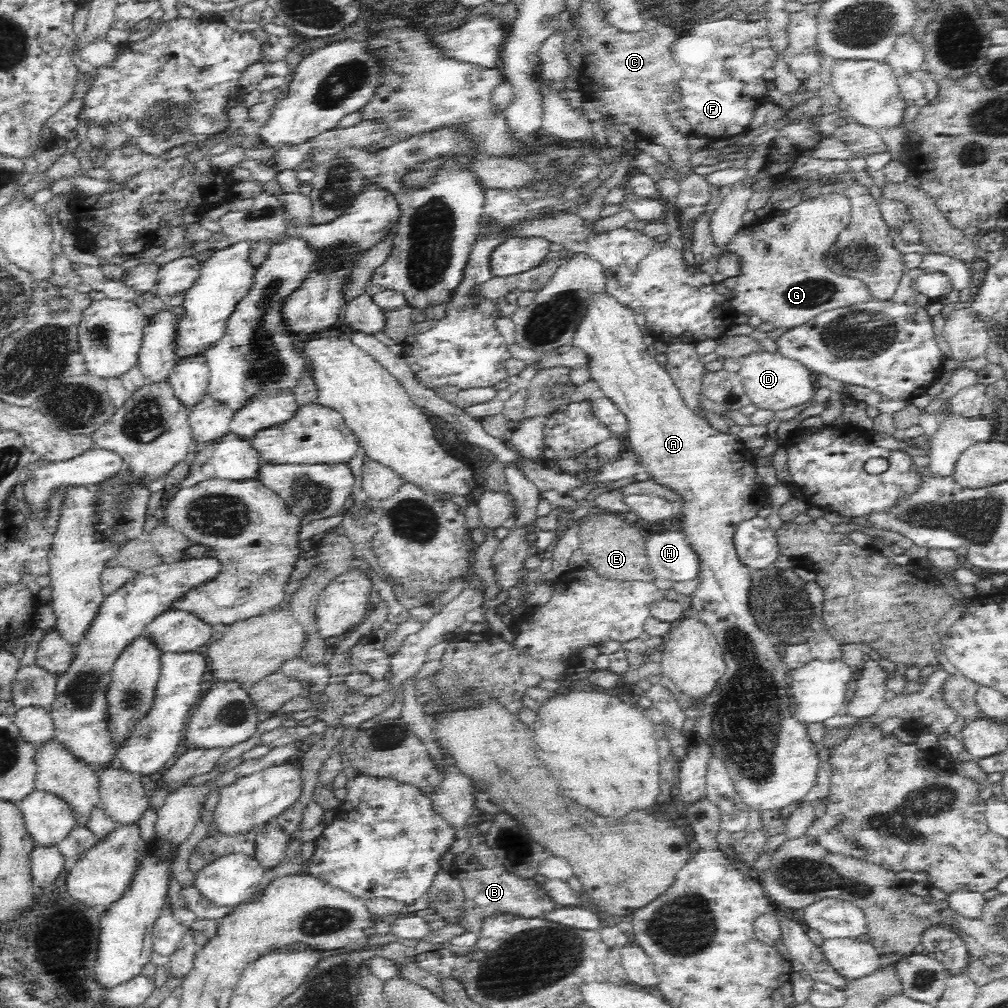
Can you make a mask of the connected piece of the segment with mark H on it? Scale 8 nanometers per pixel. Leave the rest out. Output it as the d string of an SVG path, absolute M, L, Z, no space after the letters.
M682 527L650 534L645 551L650 568L660 578L683 583L699 576L699 552L692 548Z

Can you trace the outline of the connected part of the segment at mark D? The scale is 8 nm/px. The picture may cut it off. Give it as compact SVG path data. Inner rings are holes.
M754 352L748 356L740 357L740 370L737 374L742 380L746 394L751 404L757 409L777 412L806 403L814 395L814 387L810 381L809 369L798 362L784 358L772 352Z

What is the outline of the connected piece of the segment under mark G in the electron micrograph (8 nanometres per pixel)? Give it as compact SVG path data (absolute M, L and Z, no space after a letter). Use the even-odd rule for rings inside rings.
M822 193L815 196L813 199L808 198L804 202L800 202L798 206L793 206L789 209L784 209L780 215L769 215L759 221L753 222L747 226L740 227L736 234L733 234L732 238L723 246L724 252L729 255L734 255L740 263L740 272L736 275L736 286L734 286L735 296L731 298L732 306L738 312L738 314L746 314L749 316L760 316L761 320L764 322L772 322L775 328L792 329L794 327L800 326L801 324L806 324L810 320L815 319L821 312L831 311L835 308L844 308L845 306L852 306L852 304L860 304L874 300L874 295L872 295L871 285L866 283L866 281L851 277L848 275L840 274L832 271L832 267L828 264L828 250L831 246L838 240L838 236L848 228L851 220L851 210L852 201L848 196L842 193Z

